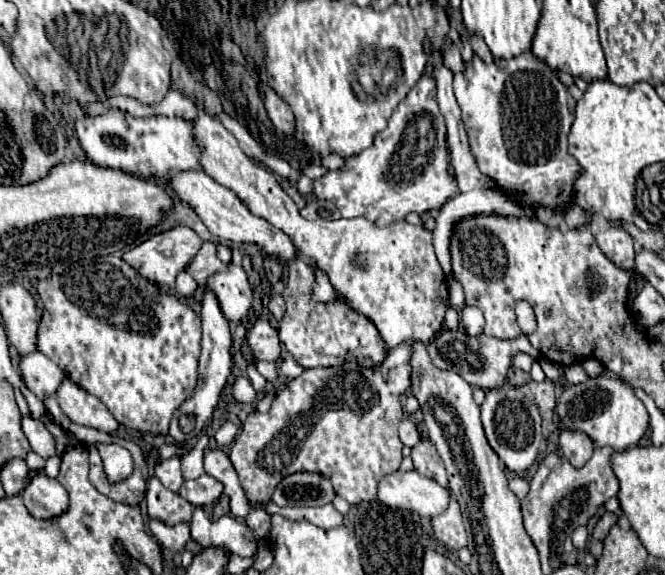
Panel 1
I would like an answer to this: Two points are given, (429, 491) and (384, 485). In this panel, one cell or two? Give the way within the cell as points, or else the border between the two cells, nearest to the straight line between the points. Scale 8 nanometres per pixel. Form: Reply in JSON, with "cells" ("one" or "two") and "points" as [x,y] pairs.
{"cells":"one","points":[[395,492]]}

